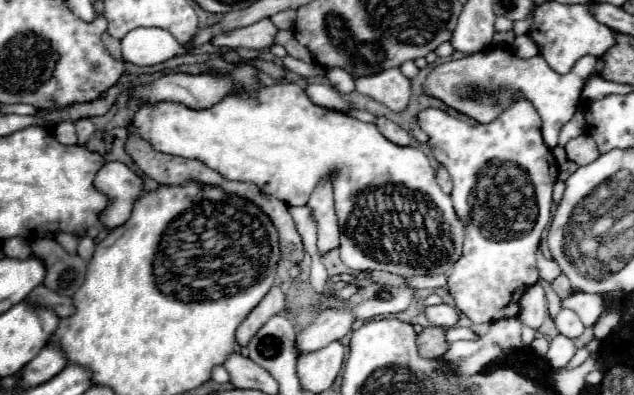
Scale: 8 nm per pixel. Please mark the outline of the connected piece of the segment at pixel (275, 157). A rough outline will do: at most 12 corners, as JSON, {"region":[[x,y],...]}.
{"region":[[298,84],[142,106],[158,150],[288,206],[330,180],[352,270],[446,274],[464,222],[422,150]]}

